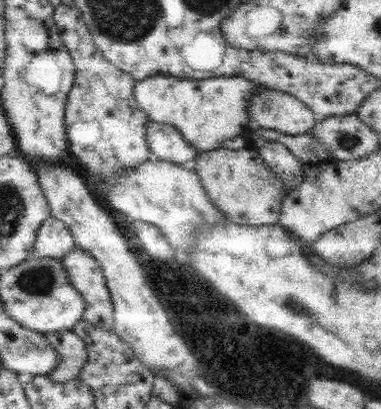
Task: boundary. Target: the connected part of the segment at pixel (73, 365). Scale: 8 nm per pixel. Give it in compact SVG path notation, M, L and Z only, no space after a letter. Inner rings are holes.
M72 330L46 333L47 343L59 353L60 363L48 374L61 384L73 380L87 360L85 341Z

